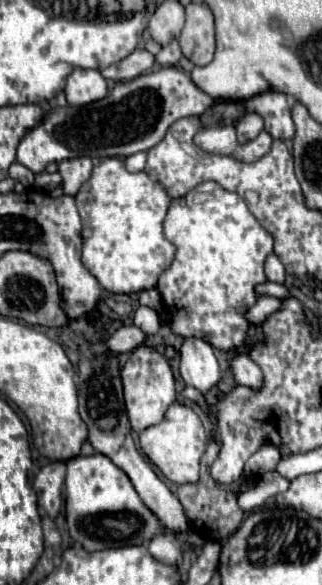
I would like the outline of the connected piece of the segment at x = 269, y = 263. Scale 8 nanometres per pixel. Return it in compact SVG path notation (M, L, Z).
M275 254L267 256L267 260L265 260L265 274L267 274L267 278L271 282L277 282L277 284L285 282L285 268L283 268L281 260Z

